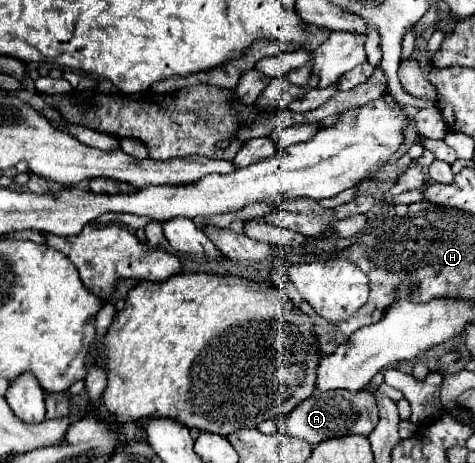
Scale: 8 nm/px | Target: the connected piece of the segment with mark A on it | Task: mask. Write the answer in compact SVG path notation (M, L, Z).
M361 389L357 393L349 391L325 391L325 393L313 393L301 405L297 405L289 415L279 419L279 433L303 439L309 445L317 445L321 441L333 439L333 437L345 437L345 435L369 435L375 425L379 423L379 409L373 393Z

